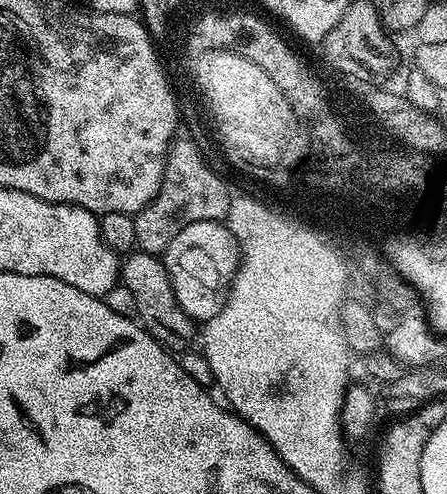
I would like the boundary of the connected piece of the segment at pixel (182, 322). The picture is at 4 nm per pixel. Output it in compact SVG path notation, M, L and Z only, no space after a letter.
M141 252L125 255L120 266L120 282L136 299L137 321L160 345L171 352L182 352L191 345L189 342L193 338L195 341L196 323L193 318L187 316L184 308L180 308L166 271L165 261L161 257Z

